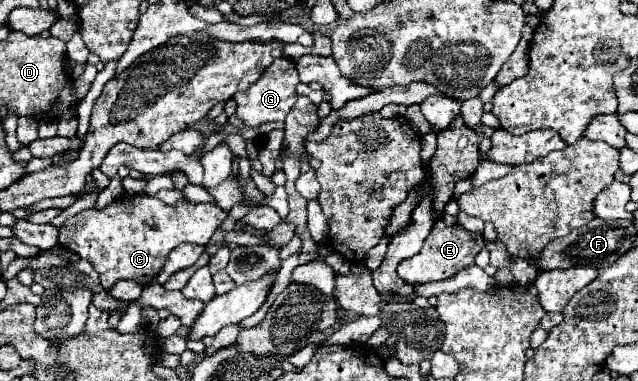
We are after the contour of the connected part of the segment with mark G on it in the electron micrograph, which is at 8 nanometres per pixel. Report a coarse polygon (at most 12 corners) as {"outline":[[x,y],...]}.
{"outline":[[287,57],[235,93],[245,127],[283,121],[299,75]]}

